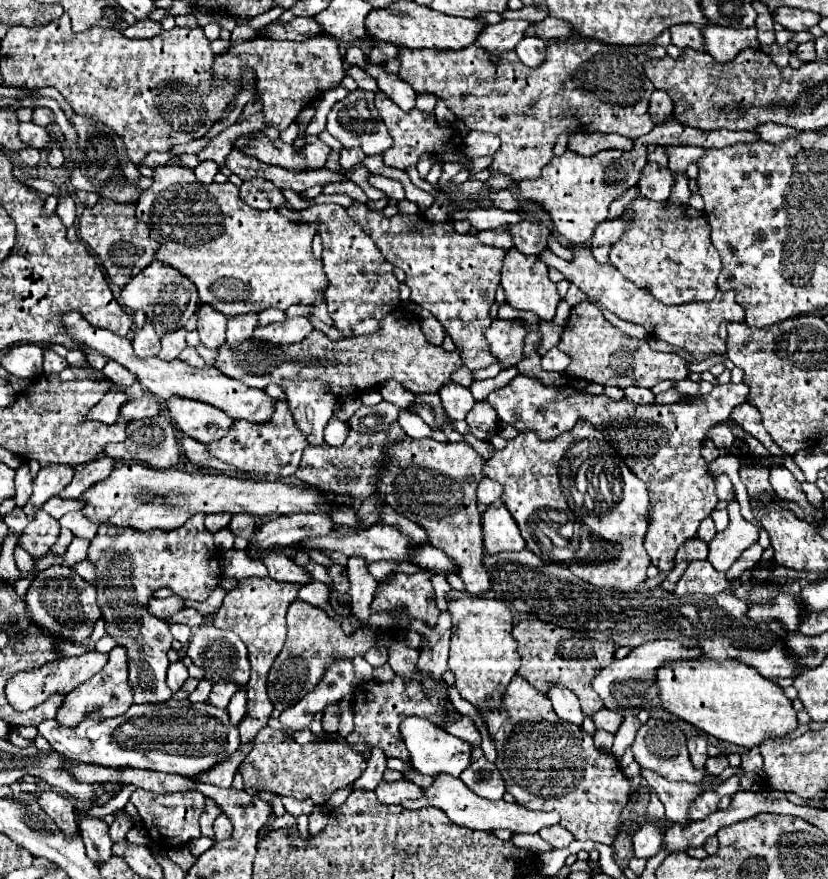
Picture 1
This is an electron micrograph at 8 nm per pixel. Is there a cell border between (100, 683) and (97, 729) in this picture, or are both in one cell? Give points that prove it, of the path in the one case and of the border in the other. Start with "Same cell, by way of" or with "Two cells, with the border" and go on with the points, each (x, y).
Two cells, with the border (56, 719), (56, 721), (60, 722), (60, 725), (75, 727), (79, 725), (79, 722), (84, 721), (86, 717), (95, 717)

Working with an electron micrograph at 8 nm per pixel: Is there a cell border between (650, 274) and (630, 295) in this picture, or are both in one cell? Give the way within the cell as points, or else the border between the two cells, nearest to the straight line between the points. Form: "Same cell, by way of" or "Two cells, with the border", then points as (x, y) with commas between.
Two cells, with the border (610, 263), (624, 277), (627, 277), (629, 282), (633, 282), (639, 288), (647, 289), (648, 293), (651, 293), (659, 302), (670, 307), (675, 306)

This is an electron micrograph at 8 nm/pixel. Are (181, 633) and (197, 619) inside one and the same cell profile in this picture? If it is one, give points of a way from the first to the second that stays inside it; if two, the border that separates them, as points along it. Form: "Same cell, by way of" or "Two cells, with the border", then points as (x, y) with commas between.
Two cells, with the border (170, 625), (173, 625), (174, 623), (186, 624), (187, 626), (190, 626), (193, 630)

